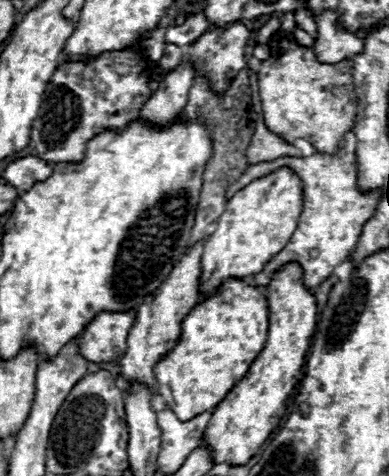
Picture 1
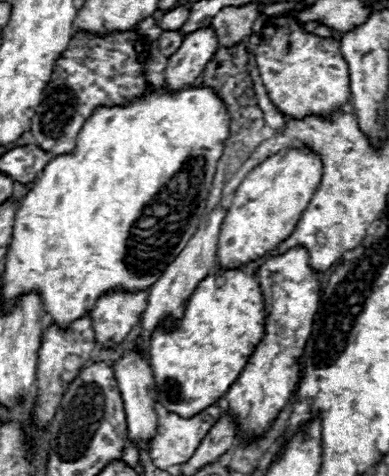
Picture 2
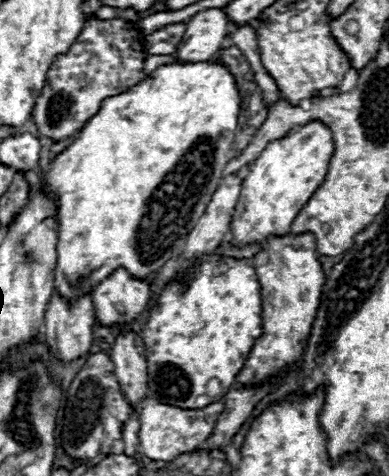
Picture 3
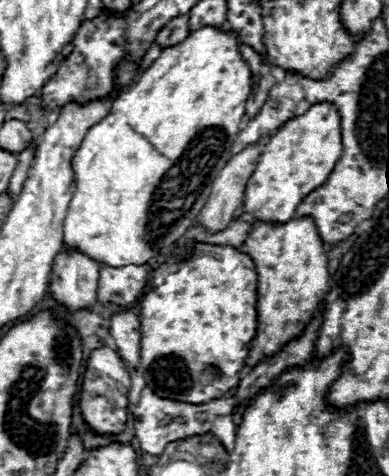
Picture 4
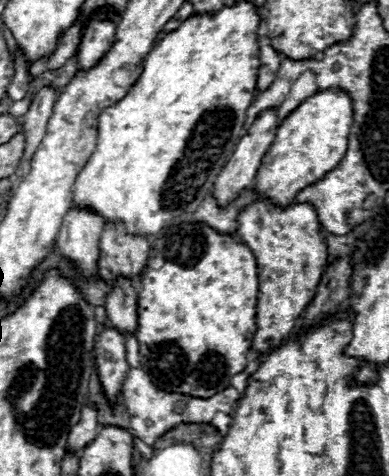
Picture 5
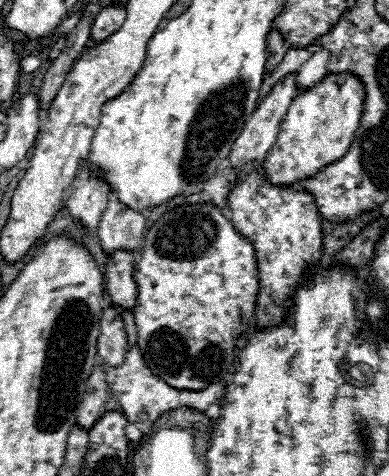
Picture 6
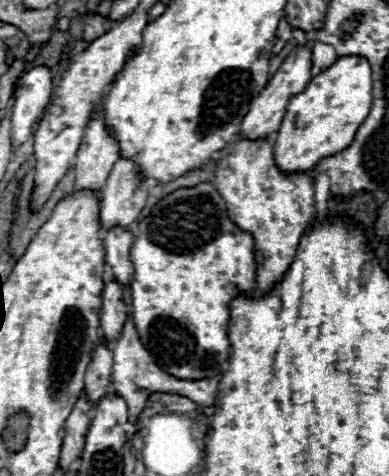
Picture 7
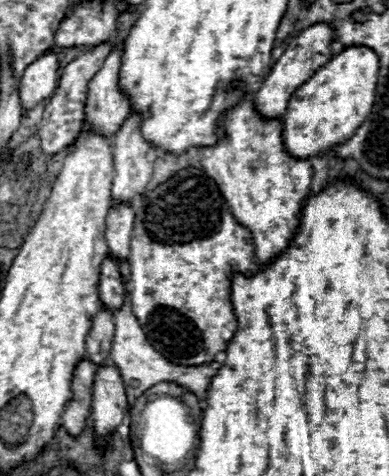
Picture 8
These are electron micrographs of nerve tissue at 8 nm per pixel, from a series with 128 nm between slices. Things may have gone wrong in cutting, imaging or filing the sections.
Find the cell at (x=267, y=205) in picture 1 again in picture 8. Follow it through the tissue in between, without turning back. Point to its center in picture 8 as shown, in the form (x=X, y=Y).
(x=339, y=98)

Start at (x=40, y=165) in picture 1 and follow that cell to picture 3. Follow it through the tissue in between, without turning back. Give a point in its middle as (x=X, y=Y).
(x=23, y=152)

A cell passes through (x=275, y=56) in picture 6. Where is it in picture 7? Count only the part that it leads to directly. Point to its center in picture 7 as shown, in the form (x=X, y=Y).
(x=284, y=33)

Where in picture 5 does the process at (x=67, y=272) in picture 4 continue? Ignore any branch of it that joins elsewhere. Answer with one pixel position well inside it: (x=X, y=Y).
(x=79, y=238)

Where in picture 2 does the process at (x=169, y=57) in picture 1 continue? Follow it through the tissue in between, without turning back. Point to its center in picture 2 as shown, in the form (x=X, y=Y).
(x=170, y=42)

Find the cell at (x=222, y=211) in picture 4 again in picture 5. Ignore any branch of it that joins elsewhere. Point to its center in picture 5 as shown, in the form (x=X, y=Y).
(x=239, y=173)

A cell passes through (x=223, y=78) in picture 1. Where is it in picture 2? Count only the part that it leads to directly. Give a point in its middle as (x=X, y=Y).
(x=233, y=24)

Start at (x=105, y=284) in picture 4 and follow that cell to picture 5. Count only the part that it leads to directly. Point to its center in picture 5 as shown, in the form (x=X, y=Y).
(x=123, y=255)

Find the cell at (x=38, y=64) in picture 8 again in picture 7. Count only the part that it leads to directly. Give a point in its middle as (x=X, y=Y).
(x=35, y=95)

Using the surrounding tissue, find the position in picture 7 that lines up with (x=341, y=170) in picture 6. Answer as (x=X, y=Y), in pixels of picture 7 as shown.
(x=341, y=170)

